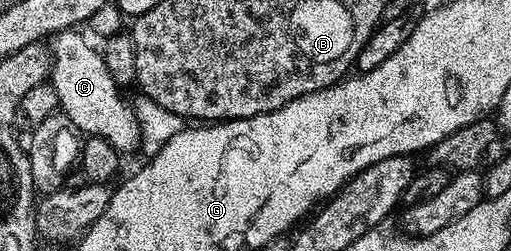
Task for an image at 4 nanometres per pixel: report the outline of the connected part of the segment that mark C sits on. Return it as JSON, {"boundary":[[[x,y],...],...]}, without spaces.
{"boundary":[[[77,29],[60,30],[49,39],[52,55],[49,81],[56,88],[61,113],[68,115],[72,124],[83,135],[103,138],[120,152],[137,151],[140,146],[138,121],[133,105],[122,99],[123,92],[106,70],[103,55],[90,47],[90,42]]]}

